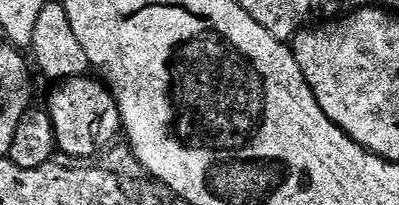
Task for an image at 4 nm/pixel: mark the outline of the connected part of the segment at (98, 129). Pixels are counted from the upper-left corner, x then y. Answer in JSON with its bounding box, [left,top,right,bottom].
[48,78,122,161]

